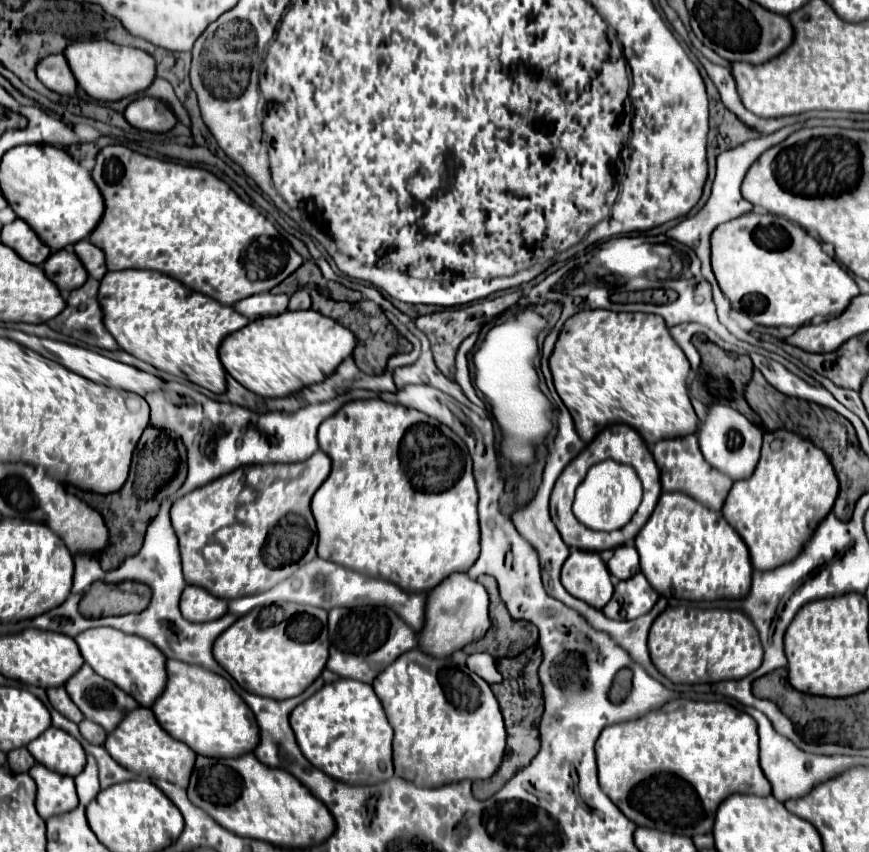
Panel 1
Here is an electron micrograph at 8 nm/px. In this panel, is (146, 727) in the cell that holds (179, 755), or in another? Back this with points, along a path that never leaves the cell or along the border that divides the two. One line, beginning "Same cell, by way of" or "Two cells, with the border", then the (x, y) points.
Same cell, by way of (154, 747)

